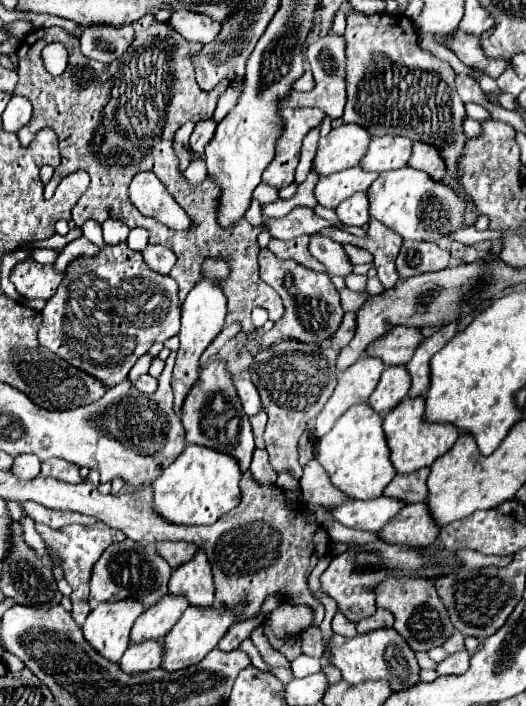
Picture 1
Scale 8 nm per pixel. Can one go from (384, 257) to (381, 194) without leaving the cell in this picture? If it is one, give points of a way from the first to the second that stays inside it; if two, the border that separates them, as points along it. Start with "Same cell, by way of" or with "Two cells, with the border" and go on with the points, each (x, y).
Two cells, with the border (370, 218), (376, 218), (387, 228), (400, 234), (400, 237), (403, 237), (404, 240)

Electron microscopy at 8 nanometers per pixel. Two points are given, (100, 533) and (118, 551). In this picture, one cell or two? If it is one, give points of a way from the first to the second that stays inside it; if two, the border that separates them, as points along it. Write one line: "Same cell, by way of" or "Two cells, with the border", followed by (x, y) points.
Two cells, with the border (92, 609), (87, 604), (92, 569), (94, 569), (95, 562), (99, 561), (101, 554), (114, 541)

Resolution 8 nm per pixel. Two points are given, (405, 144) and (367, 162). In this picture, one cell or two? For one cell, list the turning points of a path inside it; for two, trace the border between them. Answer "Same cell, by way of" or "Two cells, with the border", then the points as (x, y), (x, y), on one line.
Same cell, by way of (386, 154)

